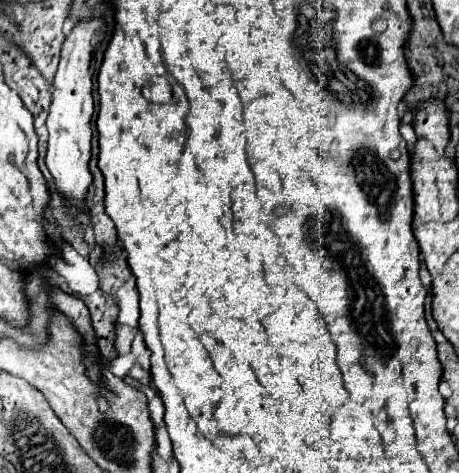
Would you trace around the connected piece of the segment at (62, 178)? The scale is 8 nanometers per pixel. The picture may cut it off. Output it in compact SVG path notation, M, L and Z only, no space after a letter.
M88 20L80 22L72 28L66 36L60 56L60 66L54 76L54 94L50 104L50 114L46 120L48 126L48 154L46 166L56 182L58 192L66 208L86 210L92 186L92 172L90 172L90 156L92 156L92 114L94 114L94 98L92 98L92 76L94 76L94 50L98 48L100 40L104 38L102 30L104 22Z

